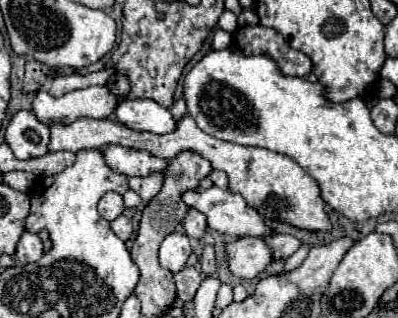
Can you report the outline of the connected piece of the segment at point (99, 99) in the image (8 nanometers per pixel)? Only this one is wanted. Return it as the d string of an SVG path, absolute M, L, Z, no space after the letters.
M90 86L84 90L72 90L70 94L64 94L60 98L52 98L50 94L46 94L46 90L38 90L34 94L32 100L32 110L38 116L38 120L46 122L49 127L52 122L60 122L61 124L70 124L80 117L102 119L108 118L118 106L118 96L114 96L108 86Z

